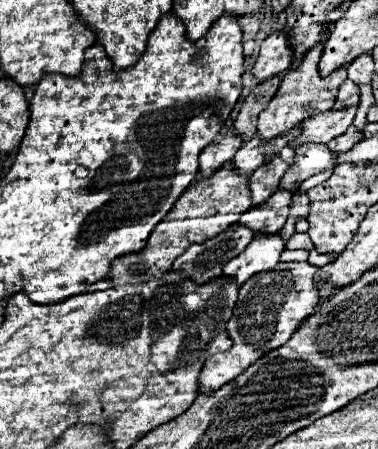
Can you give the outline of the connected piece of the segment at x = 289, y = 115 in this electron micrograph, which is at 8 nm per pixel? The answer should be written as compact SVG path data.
M323 44L311 48L311 50L303 56L303 62L299 64L299 68L289 70L289 72L283 74L283 84L279 86L277 96L273 96L273 100L269 102L269 106L259 114L257 134L259 134L261 140L271 142L271 140L275 140L277 136L287 134L289 130L299 128L303 120L307 120L307 118L311 118L311 116L315 116L315 114L319 114L319 112L325 112L325 110L331 110L331 108L333 108L335 98L337 98L337 90L339 90L341 82L347 78L347 70L345 70L345 68L339 68L339 70L335 70L331 76L321 78L321 76L319 76L319 70L317 70L321 52L323 52Z

